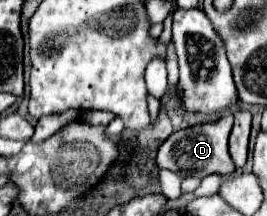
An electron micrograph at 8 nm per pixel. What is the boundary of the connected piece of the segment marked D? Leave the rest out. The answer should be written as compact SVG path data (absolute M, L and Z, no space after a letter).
M232 113L220 117L218 121L210 123L200 123L188 129L180 129L172 133L156 153L156 165L162 169L170 169L178 173L180 177L186 175L200 175L206 177L208 173L218 173L218 175L230 175L234 173L234 163L230 161L228 155L228 135L232 129Z

